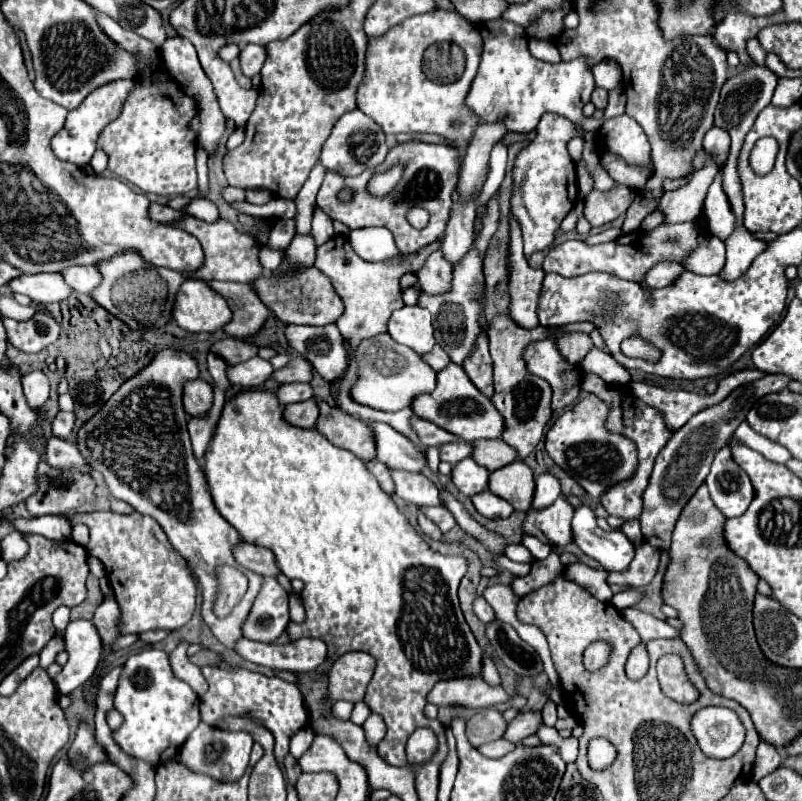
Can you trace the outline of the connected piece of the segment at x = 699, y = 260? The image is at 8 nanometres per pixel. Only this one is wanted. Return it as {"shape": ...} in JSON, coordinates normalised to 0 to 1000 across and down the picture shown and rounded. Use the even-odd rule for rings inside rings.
{"shape":[[[884,292],[849,330],[854,337],[867,342],[897,342],[904,330],[904,305]]]}

